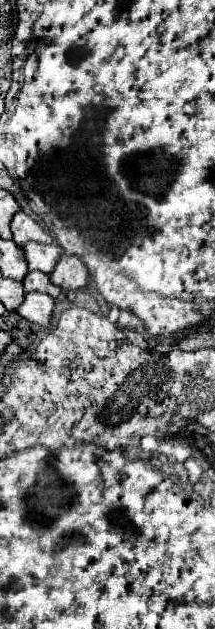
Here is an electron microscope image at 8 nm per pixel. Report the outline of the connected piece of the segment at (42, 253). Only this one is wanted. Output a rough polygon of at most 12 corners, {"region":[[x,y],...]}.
{"region":[[55,243],[23,245],[29,271],[51,273],[63,249]]}

